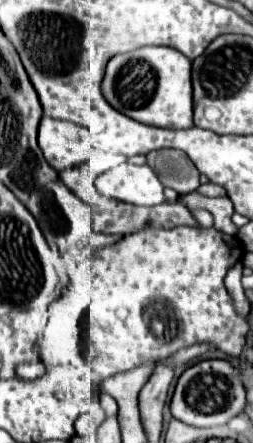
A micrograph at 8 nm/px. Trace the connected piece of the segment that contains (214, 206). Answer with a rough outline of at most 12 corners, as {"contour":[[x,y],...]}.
{"contour":[[205,198],[207,210],[215,218],[215,230],[237,236],[231,222],[235,212],[231,200]]}

